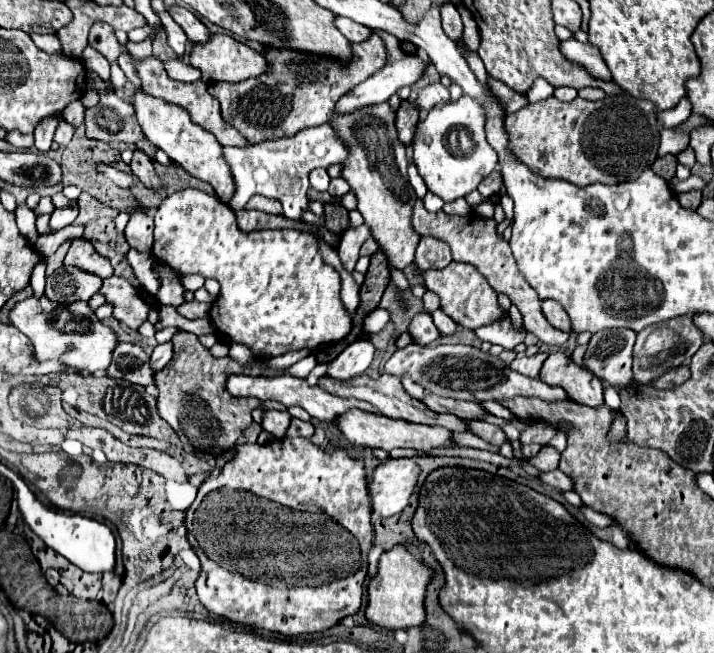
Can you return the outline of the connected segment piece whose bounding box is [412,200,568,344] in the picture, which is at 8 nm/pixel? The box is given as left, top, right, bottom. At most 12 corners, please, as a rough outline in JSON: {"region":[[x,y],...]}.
{"region":[[414,204],[420,236],[450,244],[496,292],[520,308],[524,330],[546,344],[566,344],[542,300],[520,276],[496,222]]}

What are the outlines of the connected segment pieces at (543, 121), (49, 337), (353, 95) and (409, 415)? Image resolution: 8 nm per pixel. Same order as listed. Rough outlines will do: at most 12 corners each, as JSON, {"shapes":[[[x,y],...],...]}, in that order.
{"shapes":[[[628,92],[552,96],[506,116],[542,178],[636,180],[658,158],[656,108]],[[32,294],[10,324],[38,360],[106,370],[114,332],[82,306]],[[408,56],[388,62],[346,92],[334,116],[388,102],[418,82],[428,62]],[[396,376],[334,380],[318,386],[370,402],[380,414],[470,432],[468,420],[432,412]]]}

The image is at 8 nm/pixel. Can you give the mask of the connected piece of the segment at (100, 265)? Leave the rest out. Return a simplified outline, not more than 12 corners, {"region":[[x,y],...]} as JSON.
{"region":[[74,238],[64,264],[114,276],[110,260],[100,256],[86,238]]}

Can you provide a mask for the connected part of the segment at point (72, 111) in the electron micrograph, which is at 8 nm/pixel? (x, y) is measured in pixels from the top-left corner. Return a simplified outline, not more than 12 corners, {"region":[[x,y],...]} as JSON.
{"region":[[80,100],[69,104],[63,118],[74,127],[84,122],[85,107]]}

